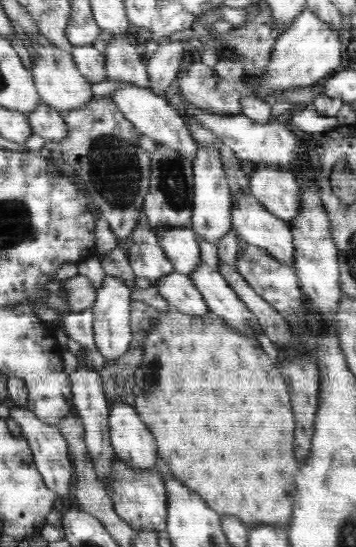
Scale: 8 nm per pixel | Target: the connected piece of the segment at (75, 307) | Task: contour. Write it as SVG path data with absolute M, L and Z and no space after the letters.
M78 273L72 278L61 280L61 283L62 290L58 291L57 295L61 296L68 306L68 310L61 314L80 313L91 308L97 288L90 278Z

